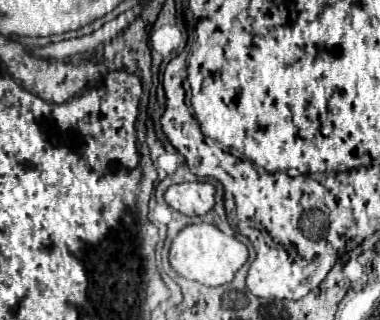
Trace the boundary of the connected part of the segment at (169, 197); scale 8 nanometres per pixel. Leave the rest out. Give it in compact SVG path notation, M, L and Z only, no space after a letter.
M206 181L178 183L164 191L164 199L172 209L188 217L196 217L208 213L214 207L214 187Z

